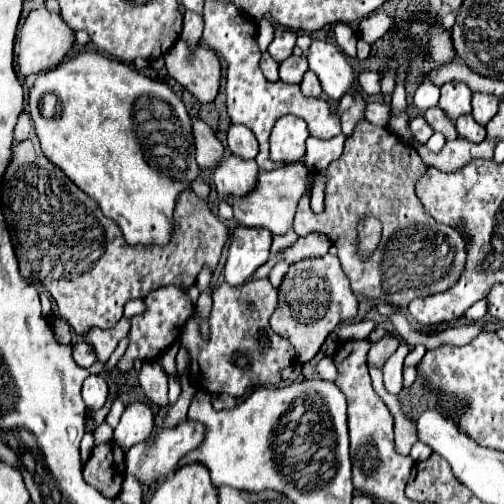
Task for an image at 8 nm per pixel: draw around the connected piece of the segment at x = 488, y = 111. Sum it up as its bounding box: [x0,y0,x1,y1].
[472,92,498,126]

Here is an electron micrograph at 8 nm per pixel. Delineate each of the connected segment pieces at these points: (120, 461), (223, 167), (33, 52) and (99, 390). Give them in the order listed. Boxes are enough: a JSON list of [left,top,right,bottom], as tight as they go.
[[84,442,124,498],[214,156,258,220],[18,6,74,78],[82,374,108,410]]

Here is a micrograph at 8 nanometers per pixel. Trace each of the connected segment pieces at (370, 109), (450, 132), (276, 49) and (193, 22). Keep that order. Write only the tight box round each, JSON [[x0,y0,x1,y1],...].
[[366,102,390,126],[424,106,458,140],[268,26,296,62],[182,12,204,48]]

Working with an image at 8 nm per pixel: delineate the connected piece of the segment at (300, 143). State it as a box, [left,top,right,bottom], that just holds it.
[270,114,308,162]

